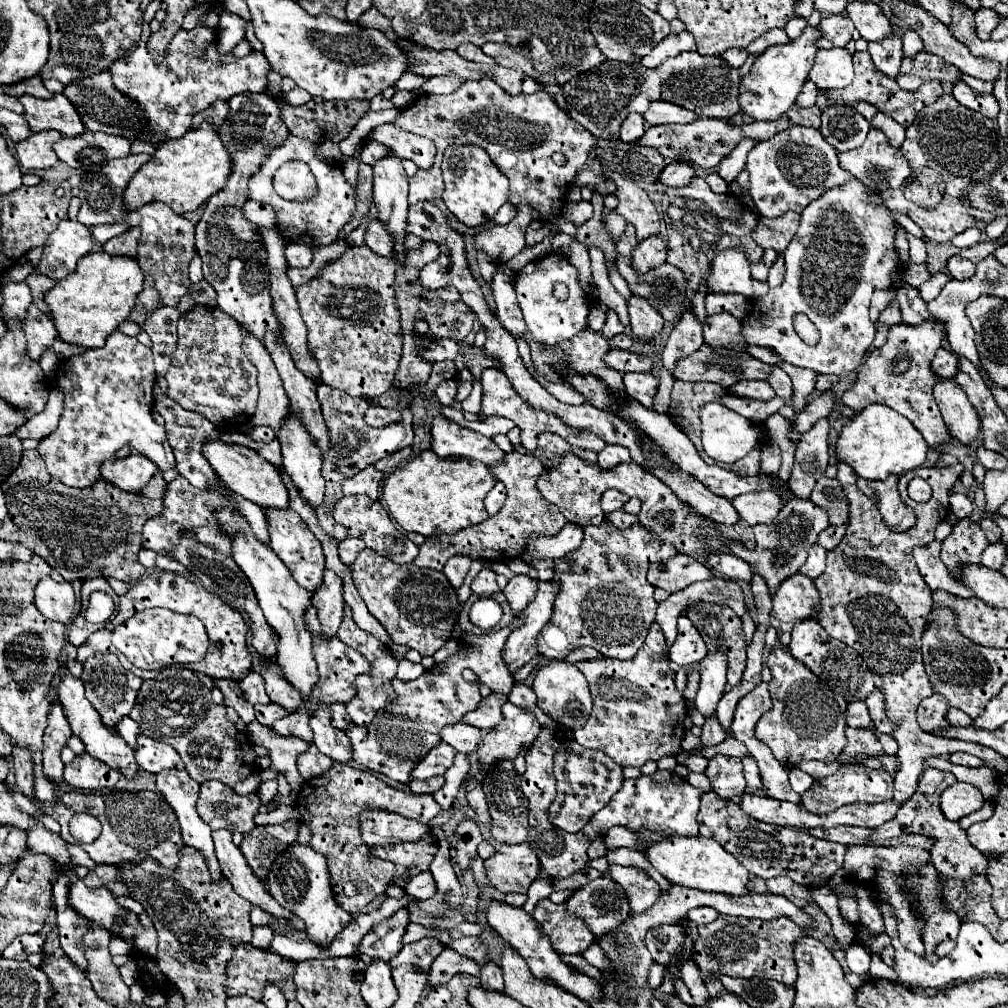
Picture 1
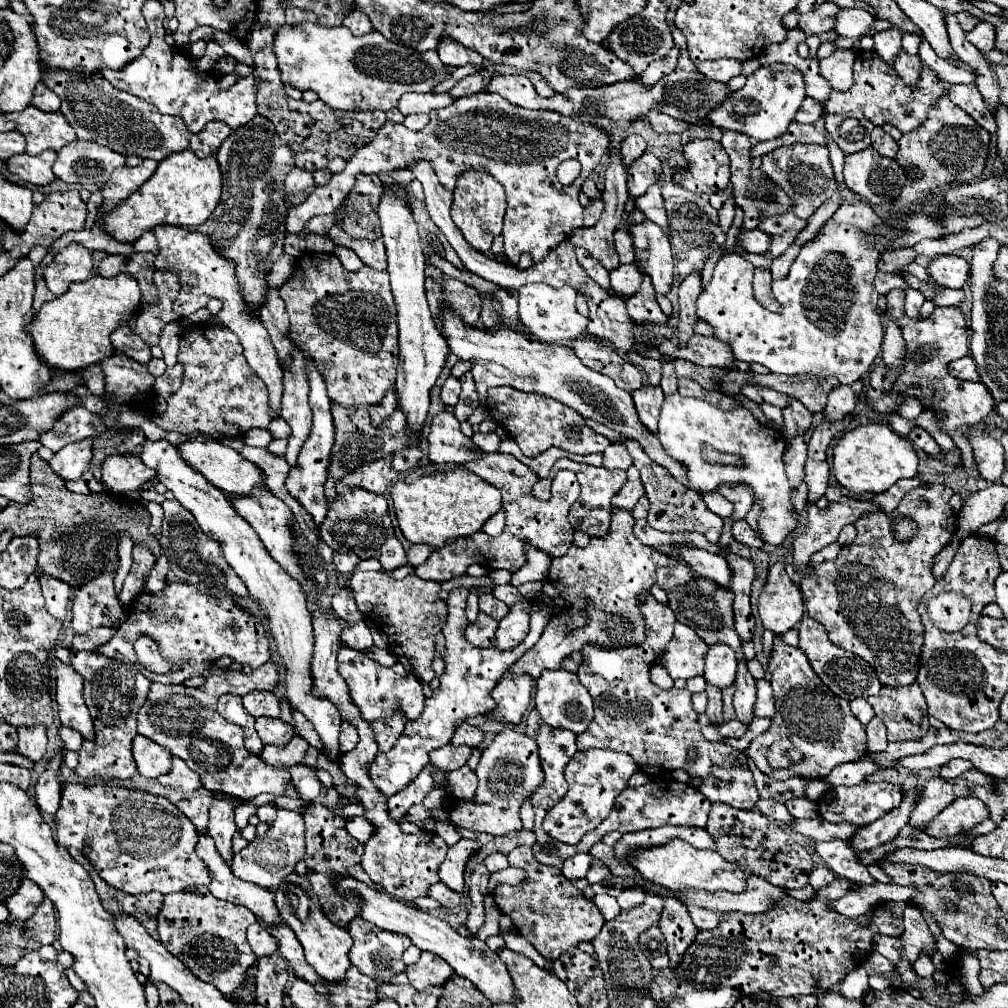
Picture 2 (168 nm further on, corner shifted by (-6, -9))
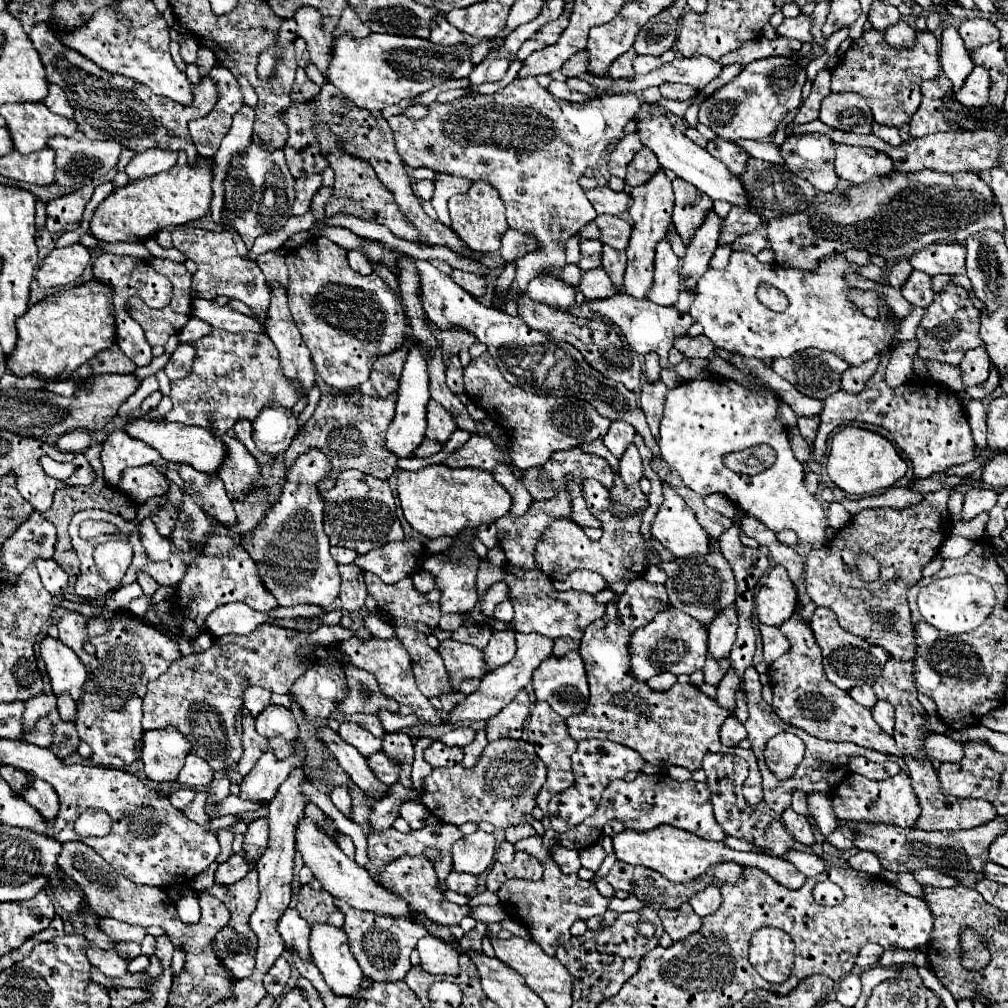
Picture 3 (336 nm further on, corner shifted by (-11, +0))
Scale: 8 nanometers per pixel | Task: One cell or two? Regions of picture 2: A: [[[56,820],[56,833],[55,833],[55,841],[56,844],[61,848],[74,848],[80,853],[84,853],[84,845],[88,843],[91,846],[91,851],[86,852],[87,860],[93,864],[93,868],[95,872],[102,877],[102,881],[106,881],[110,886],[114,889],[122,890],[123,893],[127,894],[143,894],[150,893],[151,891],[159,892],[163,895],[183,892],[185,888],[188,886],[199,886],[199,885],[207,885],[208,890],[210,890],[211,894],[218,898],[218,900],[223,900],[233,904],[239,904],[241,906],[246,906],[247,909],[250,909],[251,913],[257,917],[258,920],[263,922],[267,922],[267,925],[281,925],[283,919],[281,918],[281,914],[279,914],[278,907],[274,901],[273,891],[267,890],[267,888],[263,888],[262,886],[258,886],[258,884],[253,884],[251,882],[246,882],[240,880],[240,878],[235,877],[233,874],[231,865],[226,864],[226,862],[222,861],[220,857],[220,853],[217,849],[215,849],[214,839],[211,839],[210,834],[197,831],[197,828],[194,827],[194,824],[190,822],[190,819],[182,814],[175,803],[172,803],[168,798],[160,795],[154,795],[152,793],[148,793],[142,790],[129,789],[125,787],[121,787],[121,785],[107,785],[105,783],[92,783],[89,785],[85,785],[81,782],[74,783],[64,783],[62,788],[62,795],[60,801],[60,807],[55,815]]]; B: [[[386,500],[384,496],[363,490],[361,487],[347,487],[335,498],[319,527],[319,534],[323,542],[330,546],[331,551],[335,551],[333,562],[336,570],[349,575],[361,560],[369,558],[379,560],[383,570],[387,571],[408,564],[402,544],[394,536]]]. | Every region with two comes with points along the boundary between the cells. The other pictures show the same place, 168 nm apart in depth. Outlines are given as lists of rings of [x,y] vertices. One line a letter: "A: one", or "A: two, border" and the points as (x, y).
A: two, border (197, 831), (194, 852), (209, 872), (210, 881), (206, 884)
B: two, border (335, 553), (353, 552), (361, 559)

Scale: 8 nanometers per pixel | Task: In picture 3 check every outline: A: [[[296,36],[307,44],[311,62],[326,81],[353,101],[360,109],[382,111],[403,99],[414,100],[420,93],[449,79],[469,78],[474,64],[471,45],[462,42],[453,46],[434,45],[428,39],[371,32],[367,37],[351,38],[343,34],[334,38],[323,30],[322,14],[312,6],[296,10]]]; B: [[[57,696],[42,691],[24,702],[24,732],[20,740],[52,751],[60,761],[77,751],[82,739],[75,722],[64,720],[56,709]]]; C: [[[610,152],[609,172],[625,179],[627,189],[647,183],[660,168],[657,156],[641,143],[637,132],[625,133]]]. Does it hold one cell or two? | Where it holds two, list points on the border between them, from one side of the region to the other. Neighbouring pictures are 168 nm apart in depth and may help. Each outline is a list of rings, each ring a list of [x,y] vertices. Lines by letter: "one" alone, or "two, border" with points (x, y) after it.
A: two, border (334, 38), (331, 58), (327, 65), (326, 78)
B: two, border (55, 709), (53, 708), (41, 716), (29, 731), (24, 732)
C: two, border (643, 145), (628, 162), (625, 169), (625, 178)

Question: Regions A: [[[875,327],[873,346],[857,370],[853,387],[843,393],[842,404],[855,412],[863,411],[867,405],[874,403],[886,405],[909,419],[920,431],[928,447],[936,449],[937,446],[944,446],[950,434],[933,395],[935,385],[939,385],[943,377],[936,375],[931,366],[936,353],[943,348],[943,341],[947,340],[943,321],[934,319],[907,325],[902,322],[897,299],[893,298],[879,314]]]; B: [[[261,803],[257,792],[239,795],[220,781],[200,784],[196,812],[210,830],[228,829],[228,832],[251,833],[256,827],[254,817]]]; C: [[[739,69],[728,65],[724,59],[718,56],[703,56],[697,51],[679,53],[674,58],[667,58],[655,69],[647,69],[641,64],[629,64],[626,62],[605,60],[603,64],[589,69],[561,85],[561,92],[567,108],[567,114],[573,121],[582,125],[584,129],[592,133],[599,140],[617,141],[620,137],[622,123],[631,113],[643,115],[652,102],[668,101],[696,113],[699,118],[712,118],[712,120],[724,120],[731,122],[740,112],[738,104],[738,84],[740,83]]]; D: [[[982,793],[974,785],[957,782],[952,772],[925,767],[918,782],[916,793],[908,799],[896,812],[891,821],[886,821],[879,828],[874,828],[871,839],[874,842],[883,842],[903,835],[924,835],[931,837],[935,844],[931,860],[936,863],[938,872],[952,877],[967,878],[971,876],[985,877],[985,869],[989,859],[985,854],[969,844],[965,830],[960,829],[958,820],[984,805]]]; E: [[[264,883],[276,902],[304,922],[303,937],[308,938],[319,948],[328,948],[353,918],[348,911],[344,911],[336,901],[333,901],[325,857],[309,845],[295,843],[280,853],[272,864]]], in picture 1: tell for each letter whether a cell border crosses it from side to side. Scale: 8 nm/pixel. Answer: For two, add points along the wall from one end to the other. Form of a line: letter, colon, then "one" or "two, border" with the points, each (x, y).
A: two, border (901, 322), (895, 323), (888, 330), (885, 340), (881, 345), (872, 347)
B: one
C: one
D: two, border (956, 782), (948, 786), (941, 793), (938, 802), (940, 811), (949, 820), (957, 822)
E: one

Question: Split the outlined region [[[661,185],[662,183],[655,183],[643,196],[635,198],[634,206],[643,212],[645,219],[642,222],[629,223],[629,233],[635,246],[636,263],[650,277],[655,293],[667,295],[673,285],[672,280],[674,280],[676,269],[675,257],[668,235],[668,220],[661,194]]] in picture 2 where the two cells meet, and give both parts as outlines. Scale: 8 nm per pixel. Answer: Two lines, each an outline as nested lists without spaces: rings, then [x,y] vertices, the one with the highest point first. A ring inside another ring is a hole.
[[[655,183],[655,185],[650,186],[650,189],[643,196],[635,198],[634,206],[643,212],[645,217],[649,217],[649,220],[658,224],[662,231],[668,235],[668,220],[661,194],[661,185],[662,183]]]
[[[645,217],[642,222],[629,223],[629,233],[635,246],[636,263],[650,277],[655,293],[667,295],[676,274],[675,257],[669,235],[666,235],[658,224],[649,220],[649,217]]]

